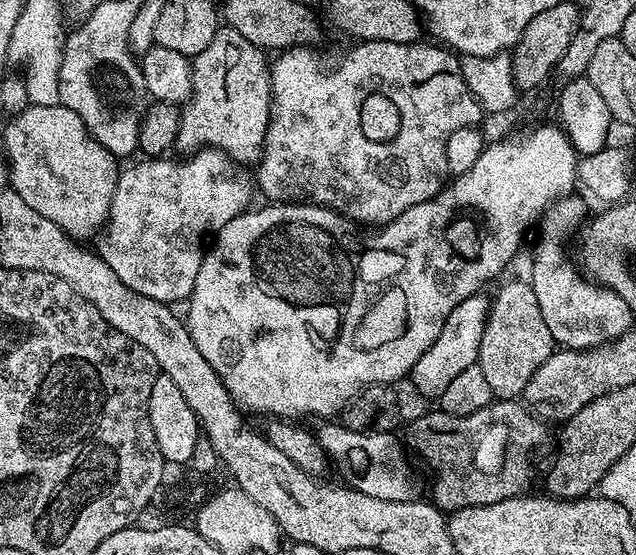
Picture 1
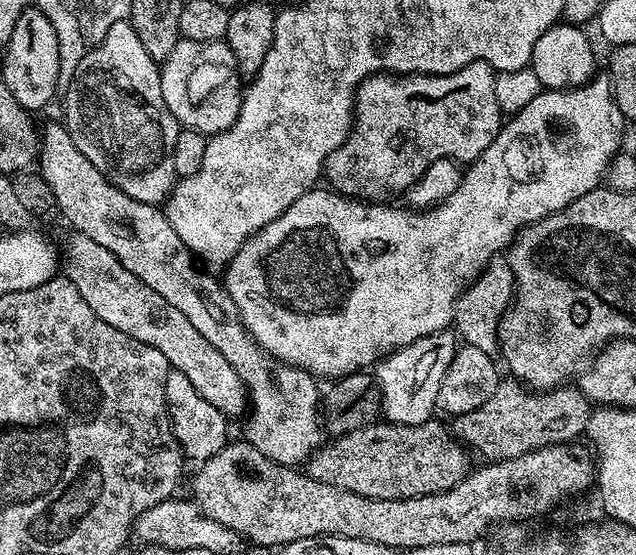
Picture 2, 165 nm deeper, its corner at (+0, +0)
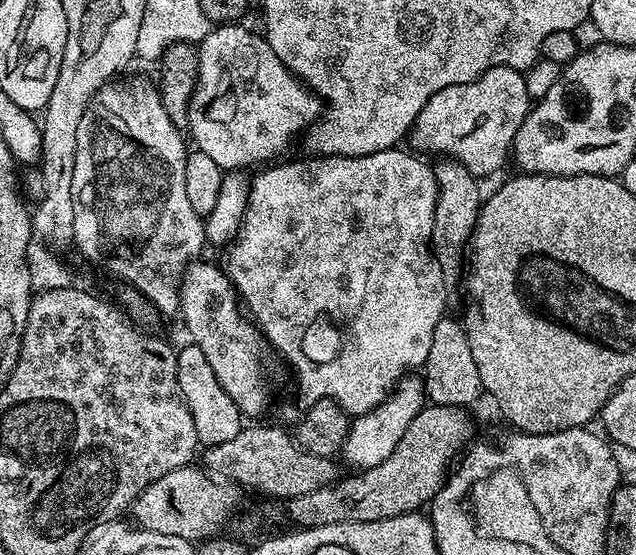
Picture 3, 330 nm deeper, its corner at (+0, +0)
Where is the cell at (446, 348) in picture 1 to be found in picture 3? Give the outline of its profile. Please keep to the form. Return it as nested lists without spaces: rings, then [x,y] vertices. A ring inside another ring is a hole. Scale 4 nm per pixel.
[[[409,374],[396,383],[388,397],[376,408],[366,414],[355,417],[348,425],[348,437],[342,449],[342,457],[350,469],[365,472],[390,458],[394,454],[394,446],[398,446],[402,434],[410,430],[410,422],[414,422],[414,414],[425,407],[424,382],[419,375]]]

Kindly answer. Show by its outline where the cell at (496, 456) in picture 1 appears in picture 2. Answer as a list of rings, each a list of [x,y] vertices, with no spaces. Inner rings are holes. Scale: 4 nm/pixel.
[[[433,418],[414,426],[377,422],[366,425],[363,430],[335,437],[332,445],[329,443],[308,459],[307,475],[371,500],[422,498],[450,490],[468,475],[469,453],[452,435],[449,425],[439,424],[438,420]]]

